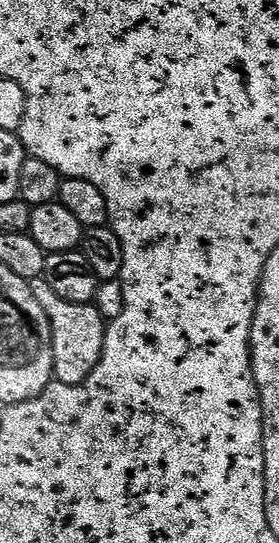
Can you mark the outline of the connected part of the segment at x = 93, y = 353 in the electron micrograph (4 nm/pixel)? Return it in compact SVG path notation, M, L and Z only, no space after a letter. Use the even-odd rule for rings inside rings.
M45 279L30 280L29 289L35 294L35 302L43 306L43 314L51 322L51 350L53 351L53 375L59 384L82 384L91 370L101 360L107 322L99 314L96 303L76 304L63 302Z

